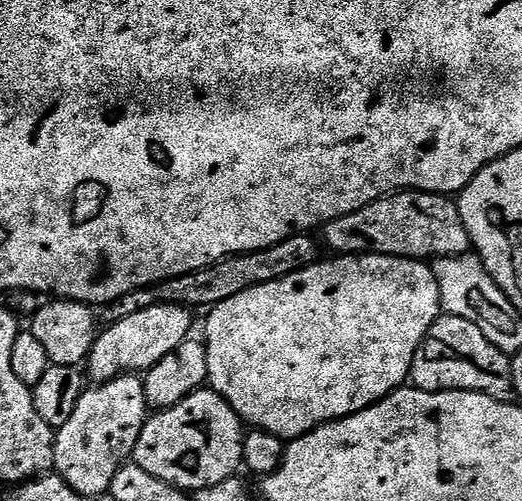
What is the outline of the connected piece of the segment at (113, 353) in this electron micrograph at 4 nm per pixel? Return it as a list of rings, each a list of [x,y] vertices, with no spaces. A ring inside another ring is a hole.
[[[157,302],[134,316],[105,325],[96,335],[96,343],[88,354],[86,374],[93,383],[103,384],[121,378],[124,374],[147,372],[154,368],[170,352],[189,341],[193,311],[187,306],[175,306],[169,302]]]

